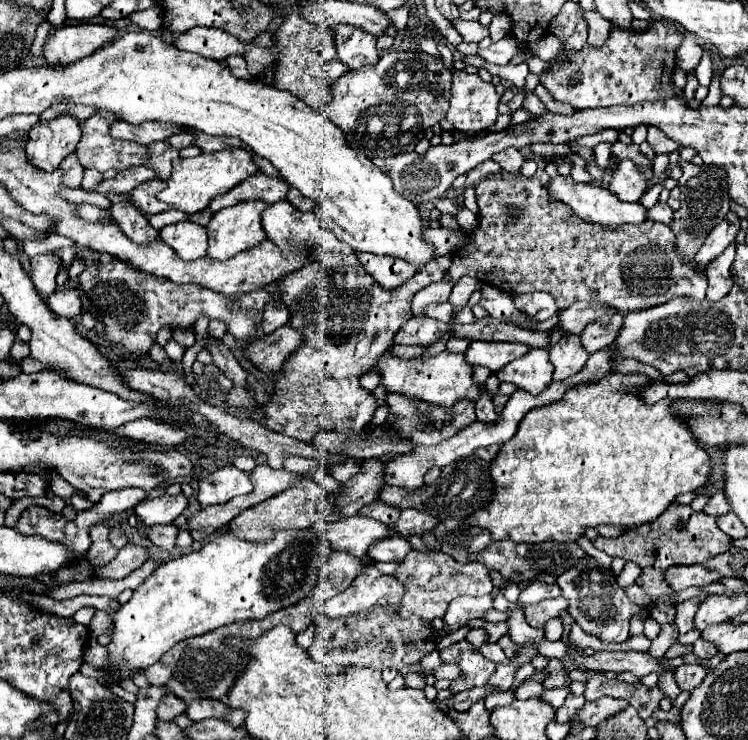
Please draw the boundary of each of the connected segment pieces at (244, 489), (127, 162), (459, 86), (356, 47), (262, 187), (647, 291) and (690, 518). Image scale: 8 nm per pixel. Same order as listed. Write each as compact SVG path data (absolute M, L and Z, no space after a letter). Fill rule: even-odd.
M226 465L222 469L202 477L198 483L198 495L196 495L200 501L200 507L228 503L230 499L234 499L238 495L246 495L248 491L254 489L248 475L250 473L244 473L244 471L236 469L234 465Z
M98 111L90 119L80 121L82 139L78 143L76 155L82 167L96 171L122 171L132 165L144 165L148 161L148 149L144 145L110 137L112 121L114 115L108 115L106 111Z
M454 71L452 97L446 119L462 133L474 135L488 129L498 117L500 97L492 83L466 71Z
M340 25L336 29L336 49L338 59L350 69L360 69L364 65L376 65L378 63L378 51L376 51L376 37L370 33L364 33L356 27Z
M256 173L256 175L248 177L244 183L240 183L238 187L234 187L232 191L212 199L212 203L208 205L206 211L216 213L216 211L220 211L224 207L232 207L232 205L236 205L240 201L276 203L276 201L284 199L286 191L288 191L288 183L286 181L266 177L264 173Z
M484 179L476 185L478 201L478 225L468 233L468 243L452 255L452 267L440 283L432 283L420 289L412 301L414 315L422 317L426 305L448 301L454 283L464 275L474 275L482 283L500 287L510 295L522 295L532 291L546 291L558 301L558 309L568 309L574 301L600 301L616 307L620 313L648 309L666 303L674 297L704 299L706 275L696 273L690 261L680 261L674 251L674 235L668 225L658 221L640 223L640 227L600 227L584 223L564 203L548 201L548 191L534 179Z
M672 503L656 521L644 523L644 525L640 525L640 527L636 527L632 531L626 531L620 537L614 537L614 539L598 537L594 541L594 545L598 549L606 551L610 557L622 557L622 559L636 561L642 567L642 573L636 579L636 583L652 599L656 599L660 595L672 593L672 589L664 581L664 571L668 567L672 567L672 565L704 563L712 555L720 555L720 553L728 551L730 541L732 539L718 529L716 517L706 515L702 511L694 511L690 505L676 505L676 503ZM678 521L686 521L686 529L680 529L678 527Z

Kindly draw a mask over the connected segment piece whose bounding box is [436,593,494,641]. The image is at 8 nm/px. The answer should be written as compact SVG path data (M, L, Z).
M492 593L482 597L460 596L460 599L454 599L446 615L442 617L442 621L446 623L446 631L436 631L436 641L460 629L462 625L466 625L466 621L482 618L485 612L493 608L493 600Z

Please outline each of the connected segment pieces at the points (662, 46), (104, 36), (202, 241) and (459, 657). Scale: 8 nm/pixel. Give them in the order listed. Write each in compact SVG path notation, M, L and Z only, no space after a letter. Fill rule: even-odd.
M656 21L650 25L646 33L636 33L636 31L618 31L616 27L612 29L608 41L604 47L594 49L594 47L584 47L580 53L566 49L568 53L568 63L554 63L550 65L550 71L540 75L540 83L552 93L556 101L568 103L574 109L596 109L596 107L610 107L610 105L634 105L640 101L658 101L658 99L668 99L674 97L674 87L672 87L672 73L676 67L676 49L682 43L684 35L670 23Z
M80 23L80 25L58 27L46 41L44 57L52 67L70 65L78 59L92 55L96 49L110 43L116 35L118 29L110 25Z
M182 221L176 225L162 227L160 239L164 239L164 243L174 249L176 257L184 261L196 261L204 257L208 249L206 229L192 221Z
M468 641L452 643L450 647L442 649L440 659L444 663L456 663L462 669L462 677L452 681L450 685L452 693L486 685L490 675L496 671L496 665L486 657L482 657Z

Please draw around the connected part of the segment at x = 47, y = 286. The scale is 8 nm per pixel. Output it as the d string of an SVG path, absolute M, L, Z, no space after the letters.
M52 253L32 257L32 275L30 277L42 297L56 291L56 273L60 265L62 265L62 259Z

